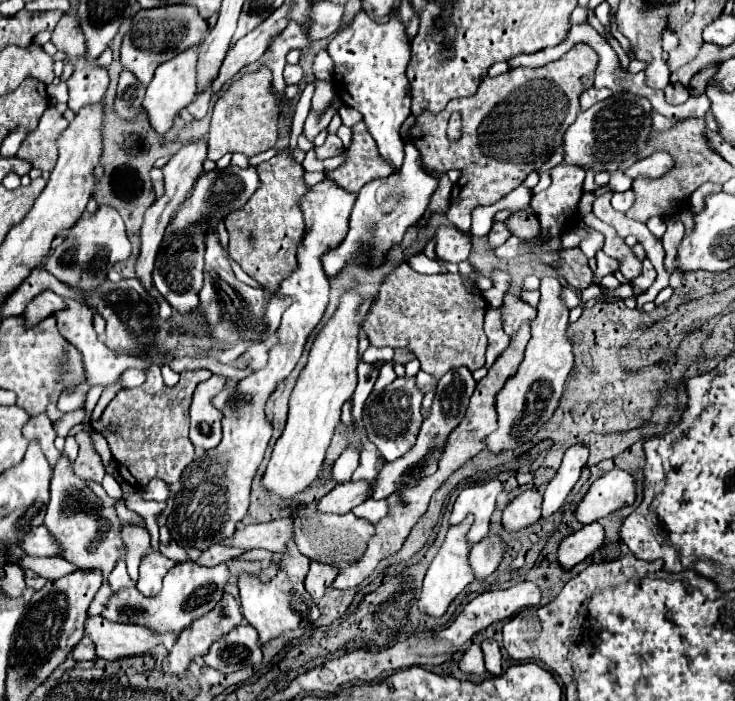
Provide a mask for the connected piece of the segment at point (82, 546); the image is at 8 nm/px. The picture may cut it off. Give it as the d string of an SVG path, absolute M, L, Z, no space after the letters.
M56 437L54 444L60 451L60 459L54 467L54 475L52 475L52 483L50 483L52 499L48 503L44 525L46 525L48 533L60 543L60 547L64 547L62 559L74 563L80 569L100 569L104 573L104 583L106 583L110 571L114 569L116 561L120 559L120 547L122 547L120 519L116 517L114 507L94 511L94 495L88 489L78 489L78 487L86 485L86 481L80 479L78 475L74 475L72 463L70 463L68 455L64 453L64 443L63 437Z

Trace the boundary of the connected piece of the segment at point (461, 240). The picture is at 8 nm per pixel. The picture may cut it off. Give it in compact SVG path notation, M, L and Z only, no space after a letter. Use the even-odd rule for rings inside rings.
M440 227L436 235L436 255L446 263L466 261L470 255L470 237L454 227Z

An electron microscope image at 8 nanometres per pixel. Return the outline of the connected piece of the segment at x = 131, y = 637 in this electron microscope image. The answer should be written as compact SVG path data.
M100 615L88 617L84 631L88 631L88 637L96 647L96 657L108 661L140 655L162 643L162 637L154 635L148 627L110 623Z

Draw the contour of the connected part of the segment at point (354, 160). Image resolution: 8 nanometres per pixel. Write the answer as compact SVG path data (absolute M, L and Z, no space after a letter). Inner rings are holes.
M364 121L352 127L352 143L344 153L346 161L338 169L334 169L328 179L332 179L334 183L338 183L338 187L344 187L346 191L360 191L364 183L390 173L388 165L380 161L376 141L368 133Z

